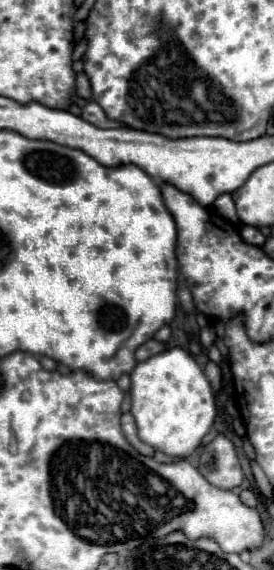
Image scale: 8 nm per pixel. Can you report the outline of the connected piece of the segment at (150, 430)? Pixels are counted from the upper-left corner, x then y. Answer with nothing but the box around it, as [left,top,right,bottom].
[130,347,216,457]

